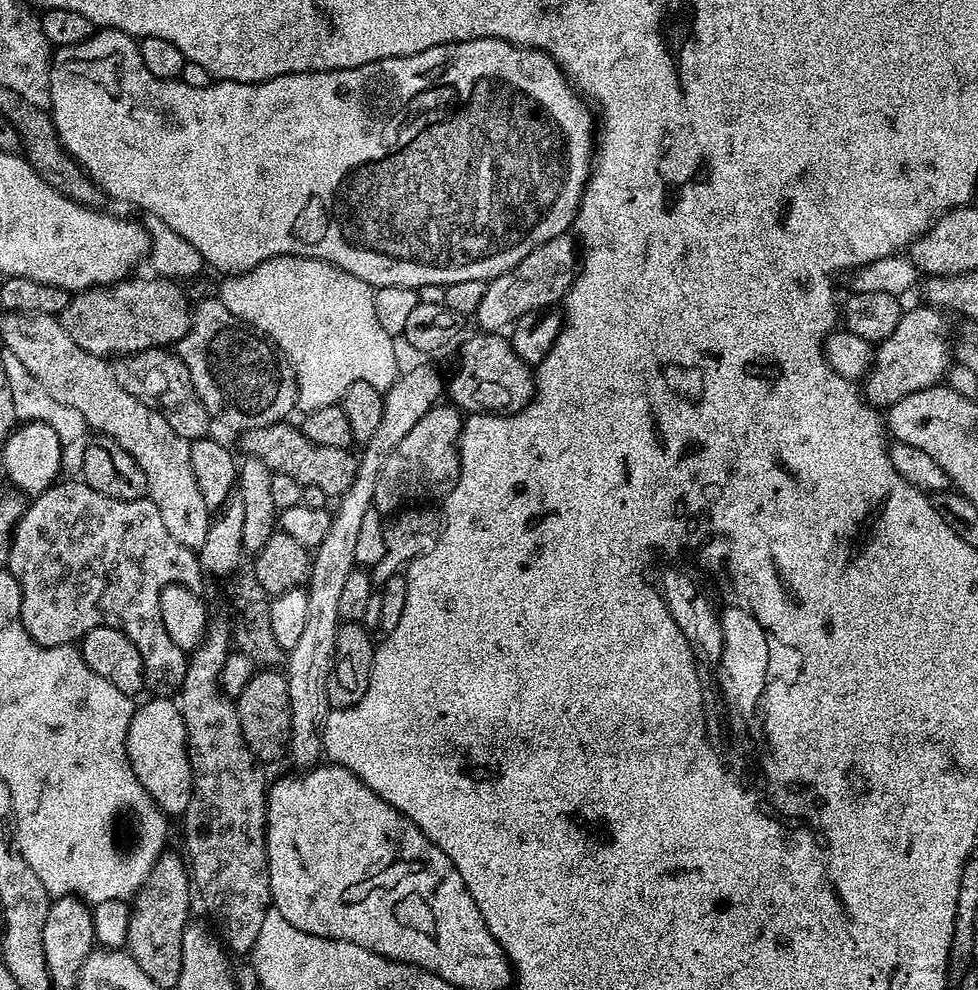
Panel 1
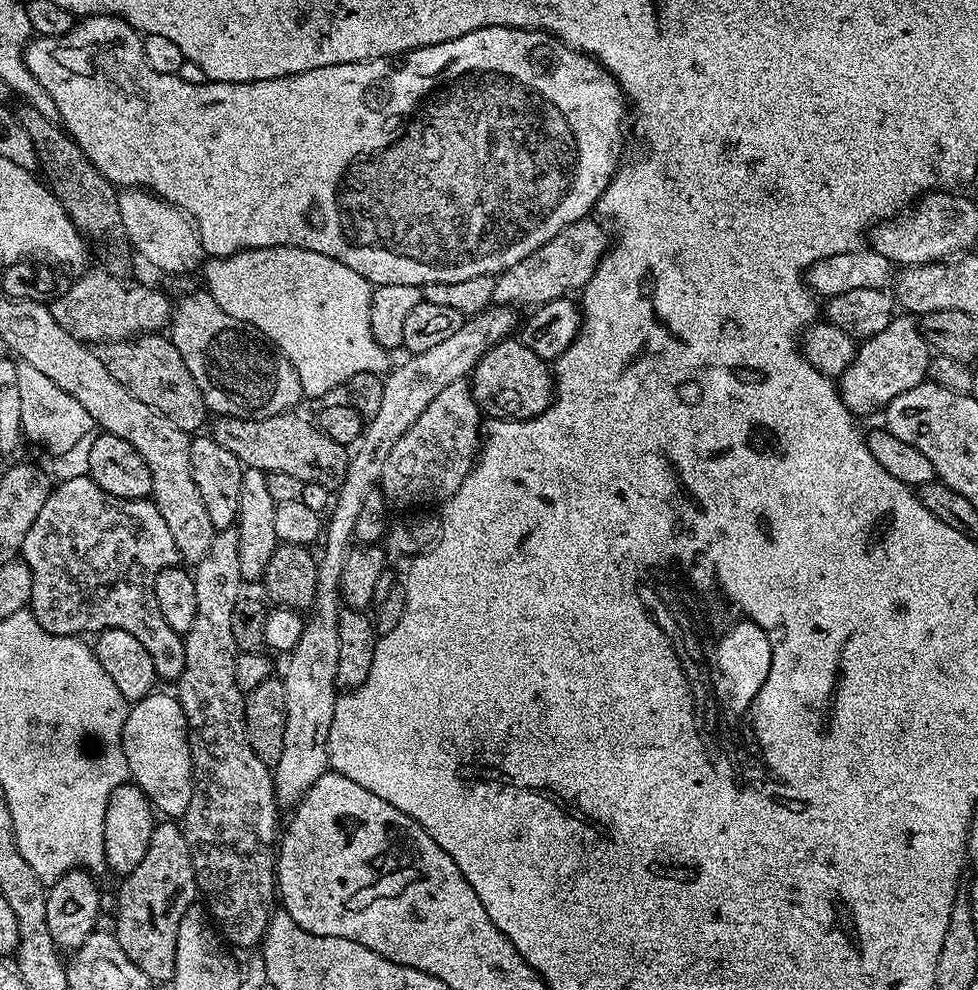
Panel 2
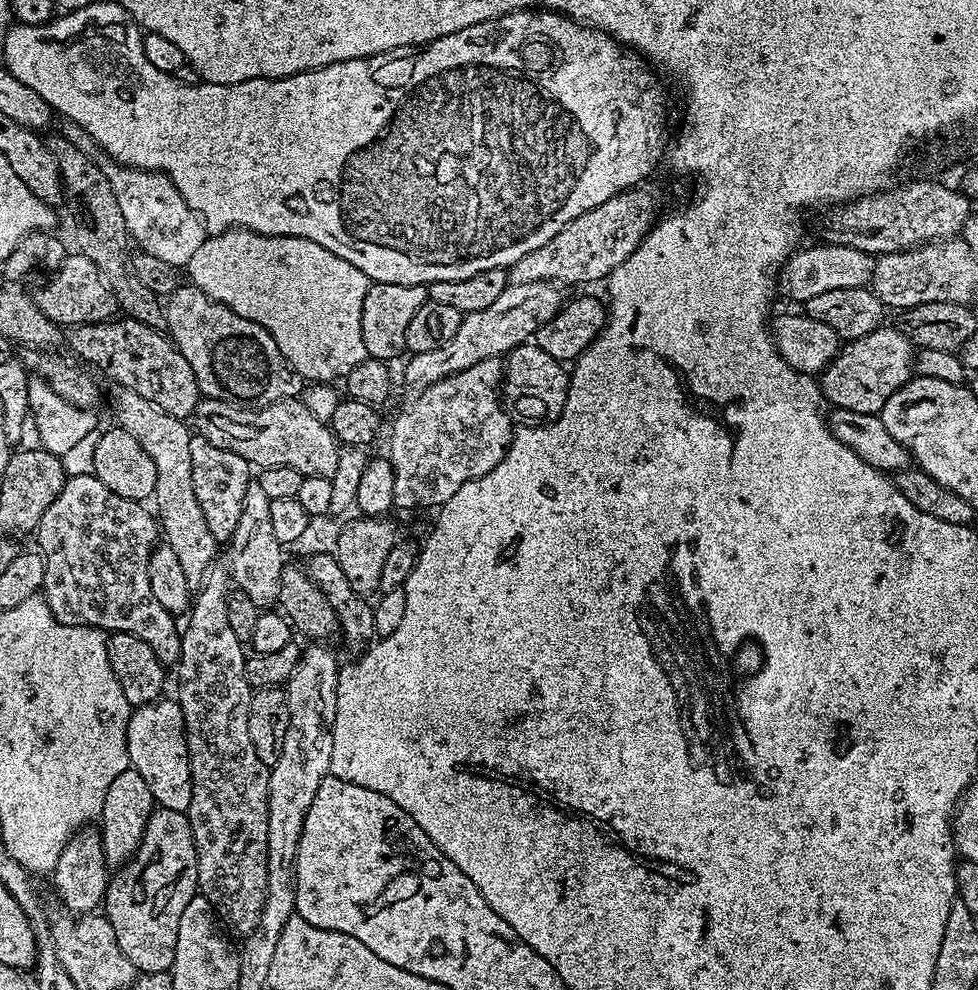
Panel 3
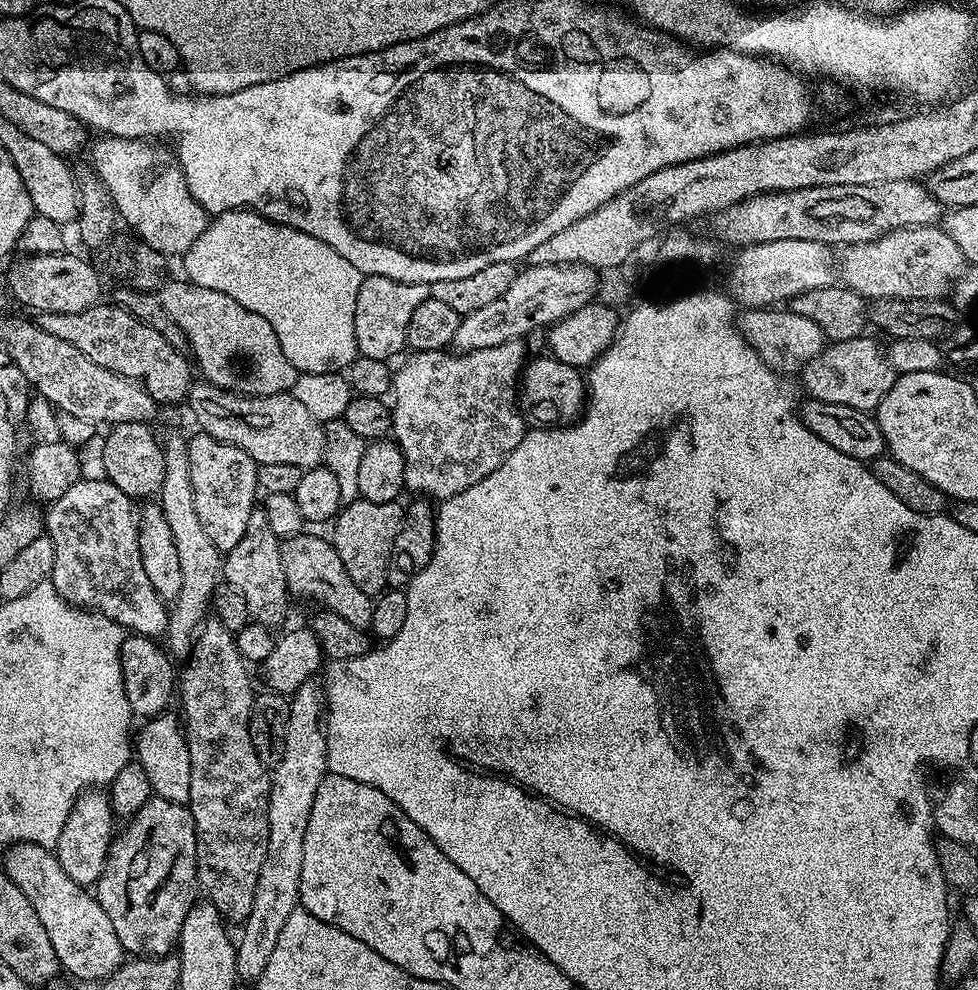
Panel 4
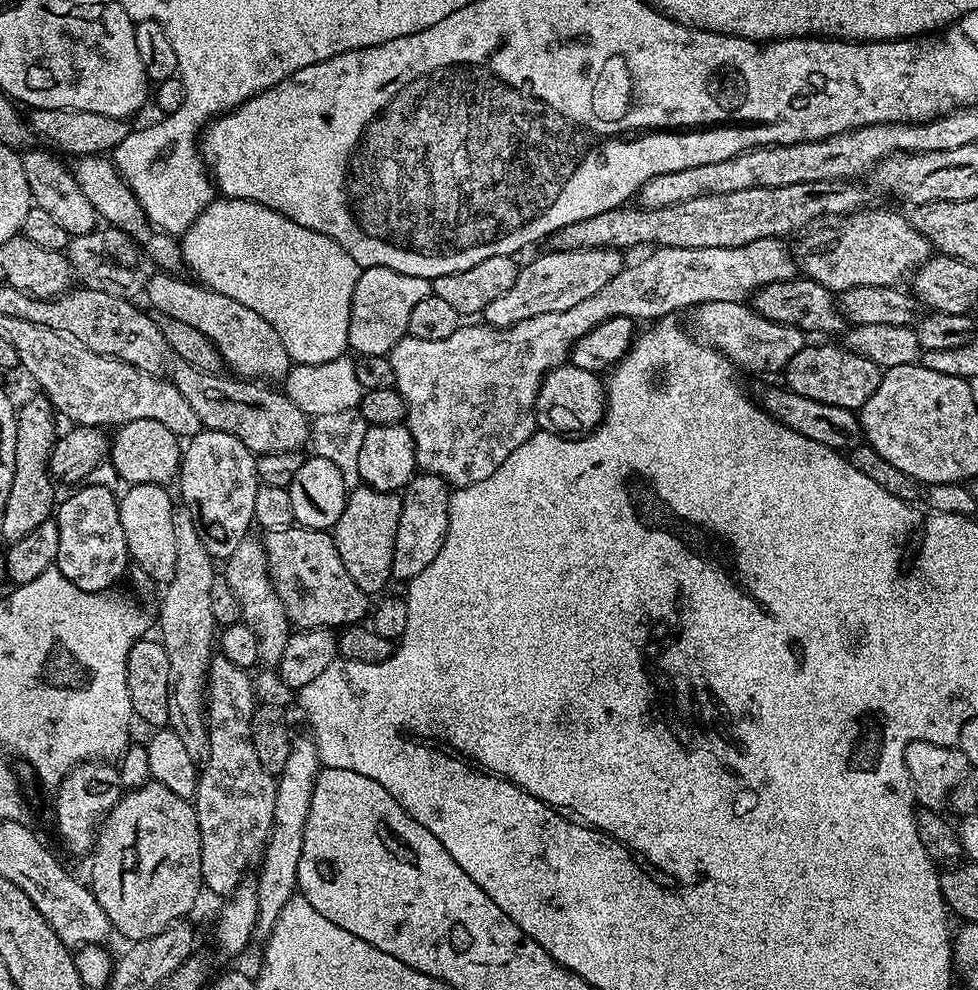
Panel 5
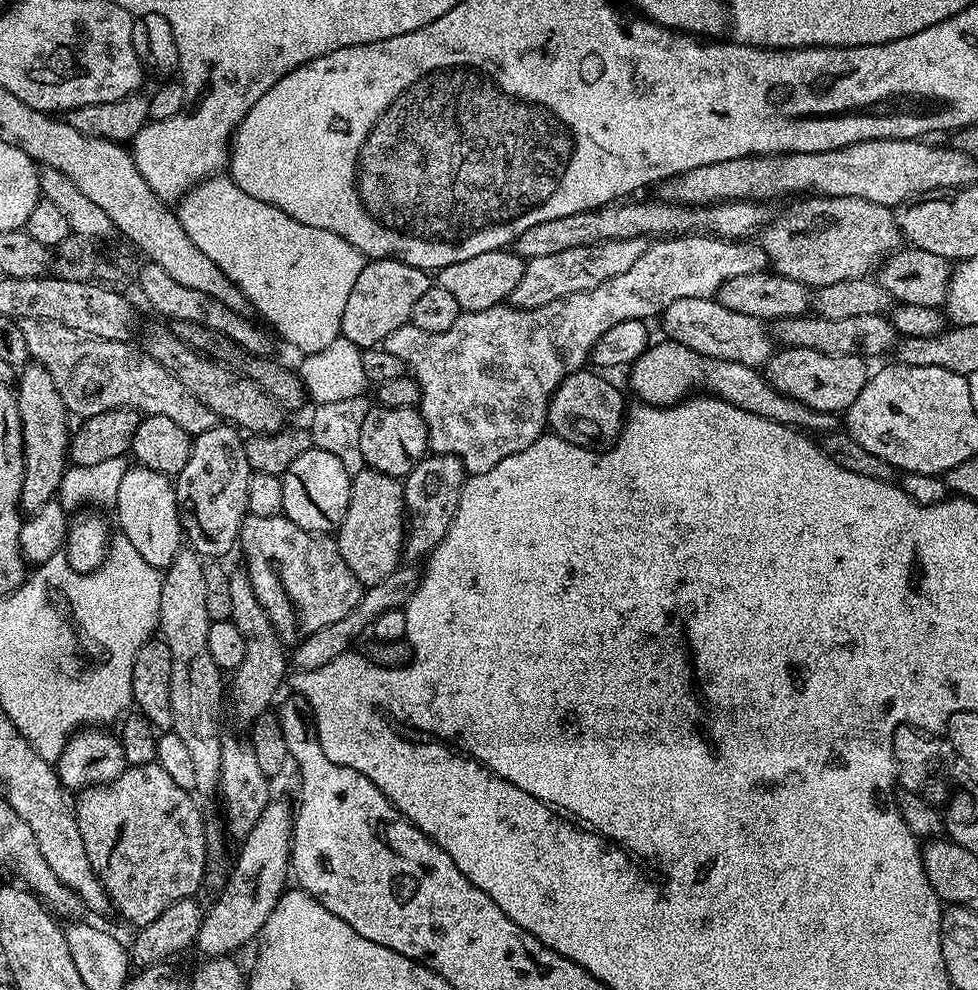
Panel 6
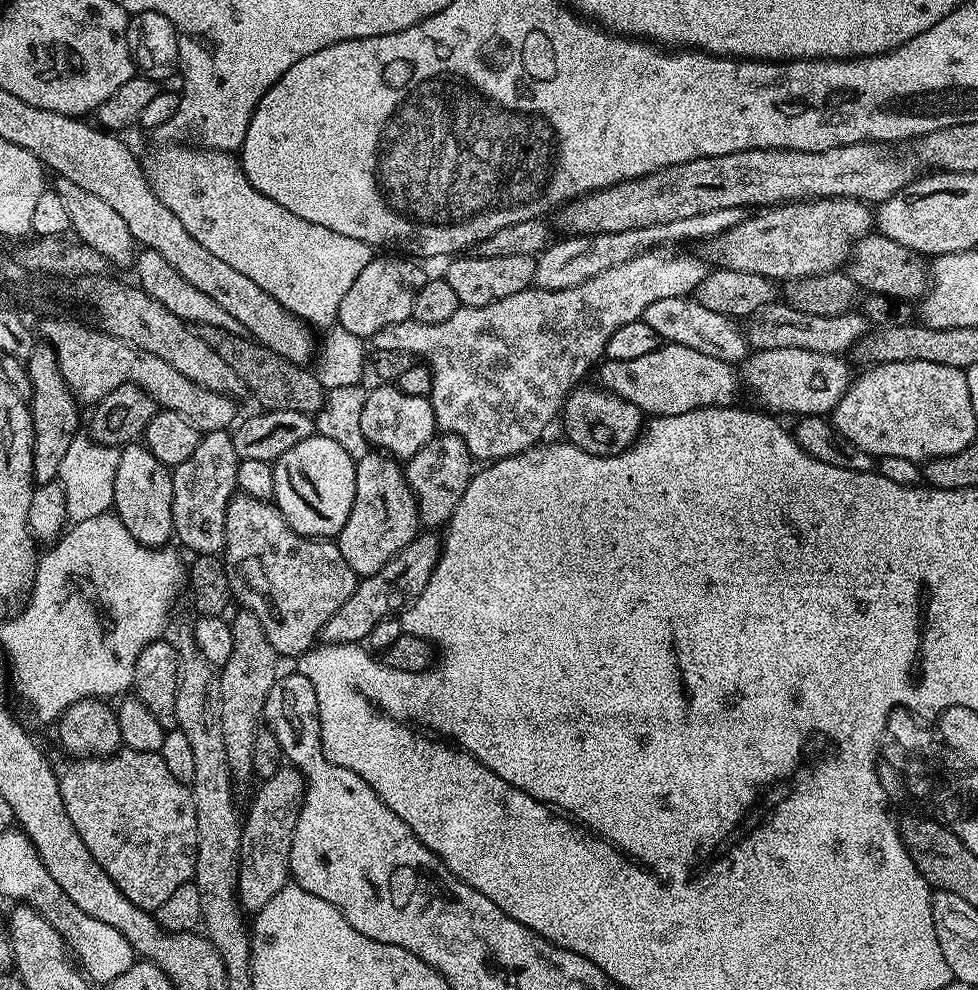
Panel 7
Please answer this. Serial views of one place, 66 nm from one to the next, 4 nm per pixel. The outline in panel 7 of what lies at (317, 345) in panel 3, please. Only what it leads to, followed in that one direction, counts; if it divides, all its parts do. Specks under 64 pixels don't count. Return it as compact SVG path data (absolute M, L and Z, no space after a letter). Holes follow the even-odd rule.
M186 146L183 148L185 149L174 154L158 155L156 161L152 164L152 172L150 168L150 183L152 189L156 192L156 197L172 211L174 218L178 218L178 222L182 222L182 226L186 226L189 234L197 242L202 242L202 246L206 246L206 250L210 250L210 254L222 258L222 262L235 264L244 272L248 273L248 277L250 277L255 285L264 288L266 294L270 294L270 298L274 298L285 310L290 314L294 314L297 318L304 321L305 324L316 330L319 330L319 328L321 330L327 330L335 325L338 306L342 302L346 290L350 290L350 286L354 286L354 278L358 278L358 274L362 274L362 270L366 270L366 266L374 258L373 245L367 244L366 242L358 242L358 238L346 238L346 234L334 234L334 230L326 230L326 226L318 226L314 222L306 222L306 218L298 218L298 214L290 214L290 210L278 206L278 202L266 198L266 194L262 194L258 190L254 190L254 186L250 186L250 182L242 170L239 159L233 153L217 152L199 146ZM259 260L276 260L276 288L272 285L270 277L261 276L256 270L252 269L252 264L258 263Z

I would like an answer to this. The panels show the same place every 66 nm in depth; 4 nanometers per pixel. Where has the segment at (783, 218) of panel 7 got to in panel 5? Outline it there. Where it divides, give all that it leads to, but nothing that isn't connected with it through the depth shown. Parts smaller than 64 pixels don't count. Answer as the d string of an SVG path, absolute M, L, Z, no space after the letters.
M865 207L845 216L833 228L808 240L804 257L798 260L803 275L839 294L854 286L899 285L900 279L911 277L920 265L933 255L934 249L906 215L899 216L884 208Z

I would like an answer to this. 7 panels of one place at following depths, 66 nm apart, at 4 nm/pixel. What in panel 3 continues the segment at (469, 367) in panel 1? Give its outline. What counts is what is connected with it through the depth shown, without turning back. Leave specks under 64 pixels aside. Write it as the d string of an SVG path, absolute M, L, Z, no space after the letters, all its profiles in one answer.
M534 342L516 346L503 361L502 403L516 422L551 422L562 414L568 397L570 372L561 361L550 358Z

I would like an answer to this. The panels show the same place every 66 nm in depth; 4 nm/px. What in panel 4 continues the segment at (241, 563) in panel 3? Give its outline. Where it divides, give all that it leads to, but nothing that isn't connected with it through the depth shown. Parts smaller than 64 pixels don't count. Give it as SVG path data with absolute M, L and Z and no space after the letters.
M257 506L250 514L246 534L242 534L238 546L234 546L234 550L226 553L222 560L223 579L244 595L248 615L258 624L277 626L288 616L290 593L286 574L282 570L281 543L281 537L270 530L263 507Z

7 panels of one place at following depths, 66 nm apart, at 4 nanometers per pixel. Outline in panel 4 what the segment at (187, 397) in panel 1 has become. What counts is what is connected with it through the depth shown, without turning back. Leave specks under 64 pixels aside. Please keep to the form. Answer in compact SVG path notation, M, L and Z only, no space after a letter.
M97 302L78 314L41 312L38 323L46 334L54 334L54 338L62 338L62 342L70 342L70 346L82 350L90 362L98 362L98 366L106 370L114 370L130 380L136 380L154 397L157 405L176 404L179 400L181 403L194 383L193 369L190 364L188 369L184 361L185 353L170 346L170 342L158 334L158 330L138 322L134 314L114 303Z

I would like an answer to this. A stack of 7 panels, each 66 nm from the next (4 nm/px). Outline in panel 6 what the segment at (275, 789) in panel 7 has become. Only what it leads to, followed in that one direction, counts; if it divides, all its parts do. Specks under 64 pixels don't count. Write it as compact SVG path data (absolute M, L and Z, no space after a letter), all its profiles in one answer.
M269 799L266 810L254 822L250 834L243 837L240 853L236 856L236 865L232 873L219 889L220 897L216 905L205 911L204 921L198 930L196 944L205 953L205 957L232 956L239 948L253 943L260 935L270 910L280 901L280 895L286 890L290 880L290 841L294 823L293 805L284 800Z

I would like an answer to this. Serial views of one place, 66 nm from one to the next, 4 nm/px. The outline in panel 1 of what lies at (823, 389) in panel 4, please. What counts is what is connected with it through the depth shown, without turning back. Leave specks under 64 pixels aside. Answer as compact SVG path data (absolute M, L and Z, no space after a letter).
M931 306L912 308L894 326L894 334L875 345L873 368L862 381L862 395L869 404L884 410L903 396L937 387L950 367L950 342L944 338L945 313Z

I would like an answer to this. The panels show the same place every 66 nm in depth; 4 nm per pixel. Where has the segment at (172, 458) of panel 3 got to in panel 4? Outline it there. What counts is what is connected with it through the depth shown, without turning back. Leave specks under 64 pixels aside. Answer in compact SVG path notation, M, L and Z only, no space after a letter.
M172 432L168 437L163 437L162 447L166 472L158 493L158 503L166 514L166 523L178 549L178 562L182 565L182 590L178 590L178 598L170 604L166 648L173 657L184 658L191 653L201 624L209 619L212 591L222 576L222 553L216 549L214 542L210 542L206 530L202 530L202 522L198 522L198 514L194 510L194 490L190 486L190 462L185 437Z

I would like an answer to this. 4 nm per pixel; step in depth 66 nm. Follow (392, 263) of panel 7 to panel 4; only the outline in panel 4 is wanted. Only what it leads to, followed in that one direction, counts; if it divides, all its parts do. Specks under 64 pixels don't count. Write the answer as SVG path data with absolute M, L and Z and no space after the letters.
M365 276L358 290L358 306L354 306L354 338L359 355L391 361L400 351L405 351L408 339L406 326L422 302L430 299L429 285L418 282L398 282L385 276Z

